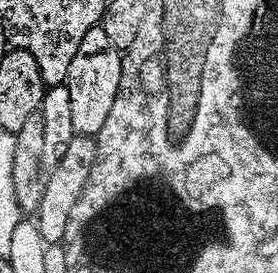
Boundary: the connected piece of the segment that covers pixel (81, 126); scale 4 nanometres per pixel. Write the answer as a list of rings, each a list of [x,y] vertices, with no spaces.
[[[96,26],[81,38],[81,46],[77,46],[77,54],[73,54],[73,63],[69,65],[66,86],[69,90],[69,107],[73,117],[73,130],[77,136],[96,137],[101,126],[105,126],[105,118],[109,118],[109,109],[113,107],[113,98],[117,98],[117,90],[121,86],[121,66],[123,53],[109,42],[105,30]]]

